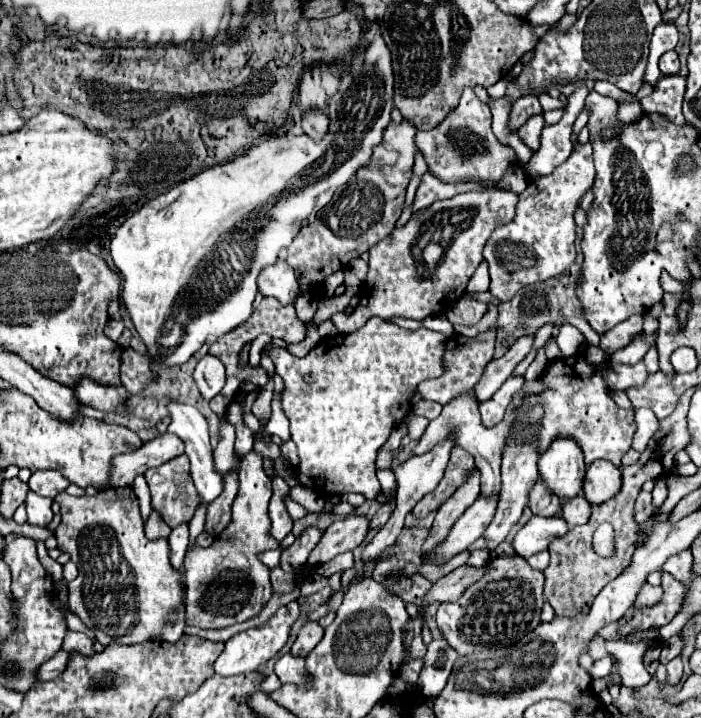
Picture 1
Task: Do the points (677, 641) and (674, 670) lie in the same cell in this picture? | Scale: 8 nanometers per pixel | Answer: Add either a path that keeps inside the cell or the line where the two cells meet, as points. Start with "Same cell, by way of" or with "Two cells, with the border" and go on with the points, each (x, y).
Two cells, with the border (666, 665), (670, 663), (672, 660), (674, 660), (674, 658), (680, 657)

